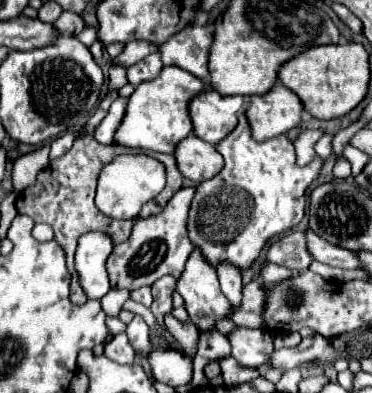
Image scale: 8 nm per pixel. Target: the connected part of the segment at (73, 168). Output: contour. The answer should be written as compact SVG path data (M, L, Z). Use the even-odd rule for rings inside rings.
M108 91L106 97L100 101L98 109L94 111L94 115L88 119L86 123L86 135L76 135L76 141L74 141L74 147L60 159L56 161L50 161L50 165L40 171L38 175L38 181L36 185L28 187L22 191L20 199L16 199L16 209L18 213L22 215L28 215L34 223L48 223L54 231L54 239L56 243L60 243L60 247L64 249L66 253L66 267L72 275L72 283L70 283L70 301L76 303L76 305L82 305L86 303L86 295L84 291L80 291L80 285L78 285L78 277L76 277L76 269L74 269L74 251L76 251L76 243L78 243L78 237L84 235L84 233L90 233L90 231L102 231L106 235L110 235L116 245L126 241L136 219L112 219L112 217L104 217L104 213L94 205L94 195L96 195L96 181L98 181L98 175L102 171L102 167L106 163L110 163L116 155L126 155L128 153L128 147L124 145L118 145L118 143L112 143L112 145L102 145L94 139L92 131L96 131L96 127L100 125L102 117L106 117L108 113L108 107L112 105L112 101L118 97L118 91Z

